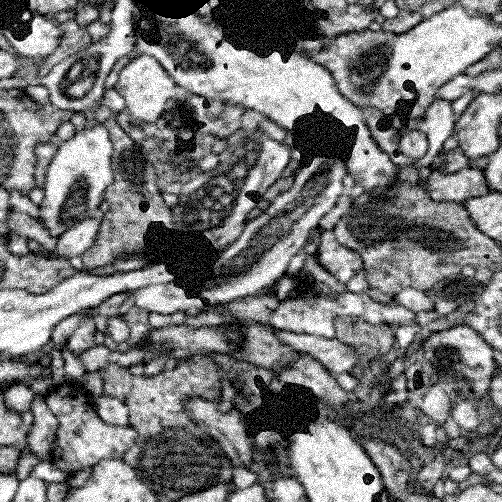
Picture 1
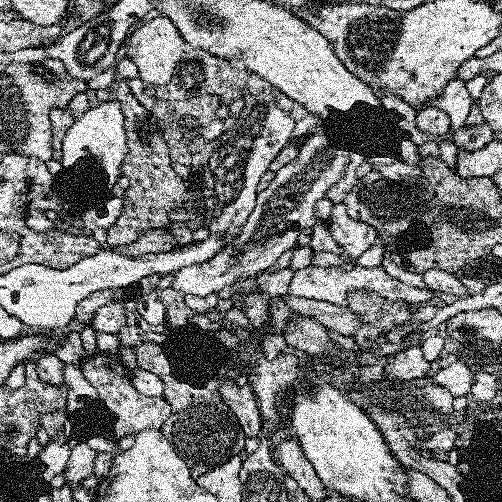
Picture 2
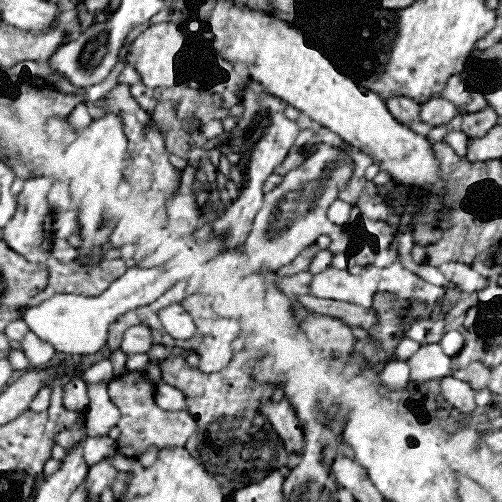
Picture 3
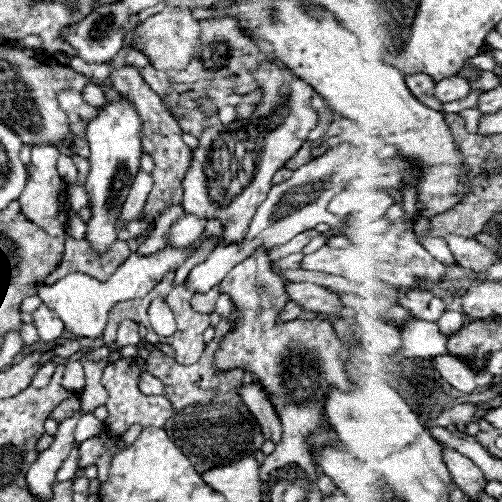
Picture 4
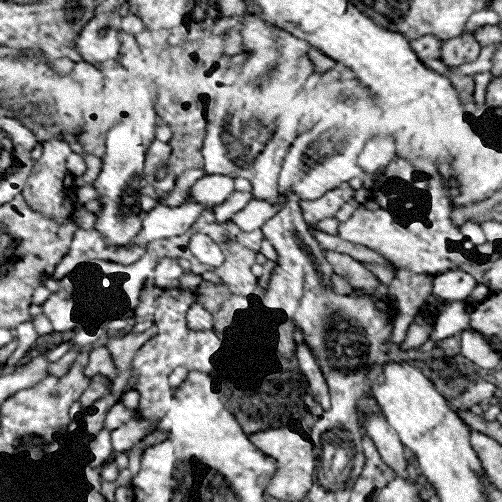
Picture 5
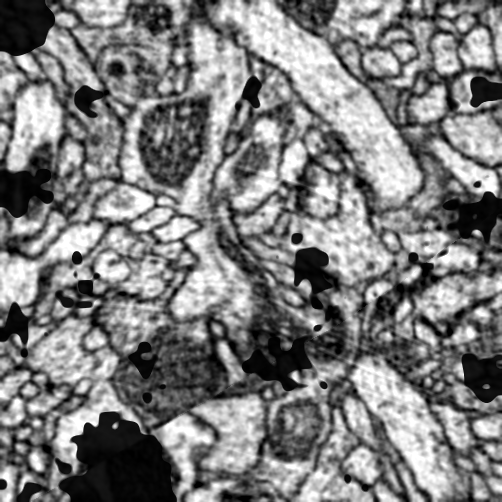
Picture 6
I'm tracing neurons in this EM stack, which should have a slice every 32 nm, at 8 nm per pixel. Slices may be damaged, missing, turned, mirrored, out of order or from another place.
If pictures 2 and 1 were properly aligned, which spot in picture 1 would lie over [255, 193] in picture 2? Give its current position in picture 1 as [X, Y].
[244, 221]

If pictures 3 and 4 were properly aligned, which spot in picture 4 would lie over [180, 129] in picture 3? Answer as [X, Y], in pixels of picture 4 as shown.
[195, 111]

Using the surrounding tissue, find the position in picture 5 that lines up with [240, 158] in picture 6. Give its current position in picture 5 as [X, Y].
[315, 140]

